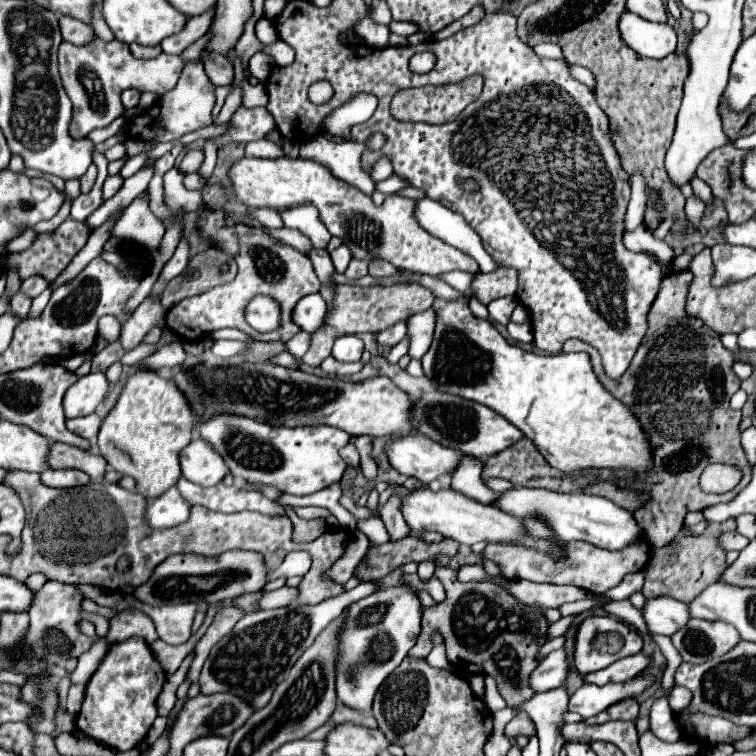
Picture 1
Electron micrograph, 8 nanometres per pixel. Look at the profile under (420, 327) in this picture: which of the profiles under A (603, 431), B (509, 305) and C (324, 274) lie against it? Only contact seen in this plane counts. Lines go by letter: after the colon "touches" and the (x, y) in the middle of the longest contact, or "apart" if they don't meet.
A: touches (433, 332)
B: apart
C: apart

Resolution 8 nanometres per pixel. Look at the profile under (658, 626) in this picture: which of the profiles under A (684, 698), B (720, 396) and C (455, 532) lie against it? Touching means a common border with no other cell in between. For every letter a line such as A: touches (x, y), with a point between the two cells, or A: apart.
A: apart
B: touches (667, 596)
C: apart

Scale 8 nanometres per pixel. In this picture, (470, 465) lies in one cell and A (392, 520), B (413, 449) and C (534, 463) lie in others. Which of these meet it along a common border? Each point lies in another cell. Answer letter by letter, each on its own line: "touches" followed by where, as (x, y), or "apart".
A: apart
B: touches (458, 464)
C: touches (481, 473)

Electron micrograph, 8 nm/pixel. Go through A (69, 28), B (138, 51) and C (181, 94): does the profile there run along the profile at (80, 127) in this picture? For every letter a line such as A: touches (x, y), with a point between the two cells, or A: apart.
A: touches (78, 45)
B: touches (142, 58)
C: touches (103, 127)

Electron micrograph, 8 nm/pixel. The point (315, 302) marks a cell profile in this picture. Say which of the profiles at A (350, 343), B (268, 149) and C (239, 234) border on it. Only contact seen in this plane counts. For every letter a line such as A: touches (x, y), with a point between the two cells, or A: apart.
A: apart
B: apart
C: touches (294, 306)

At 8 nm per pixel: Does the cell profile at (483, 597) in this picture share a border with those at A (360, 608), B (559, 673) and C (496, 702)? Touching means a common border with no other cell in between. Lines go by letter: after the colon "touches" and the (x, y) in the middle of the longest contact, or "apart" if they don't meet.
A: touches (419, 631)
B: touches (529, 679)
C: touches (497, 688)

